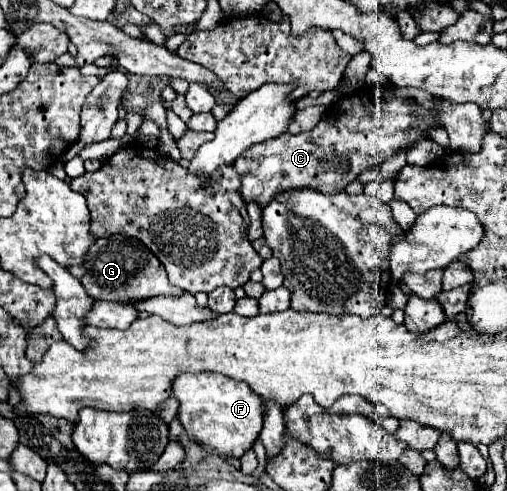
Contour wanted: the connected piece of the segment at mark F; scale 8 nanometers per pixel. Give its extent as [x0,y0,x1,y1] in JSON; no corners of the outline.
[174,373,262,459]

